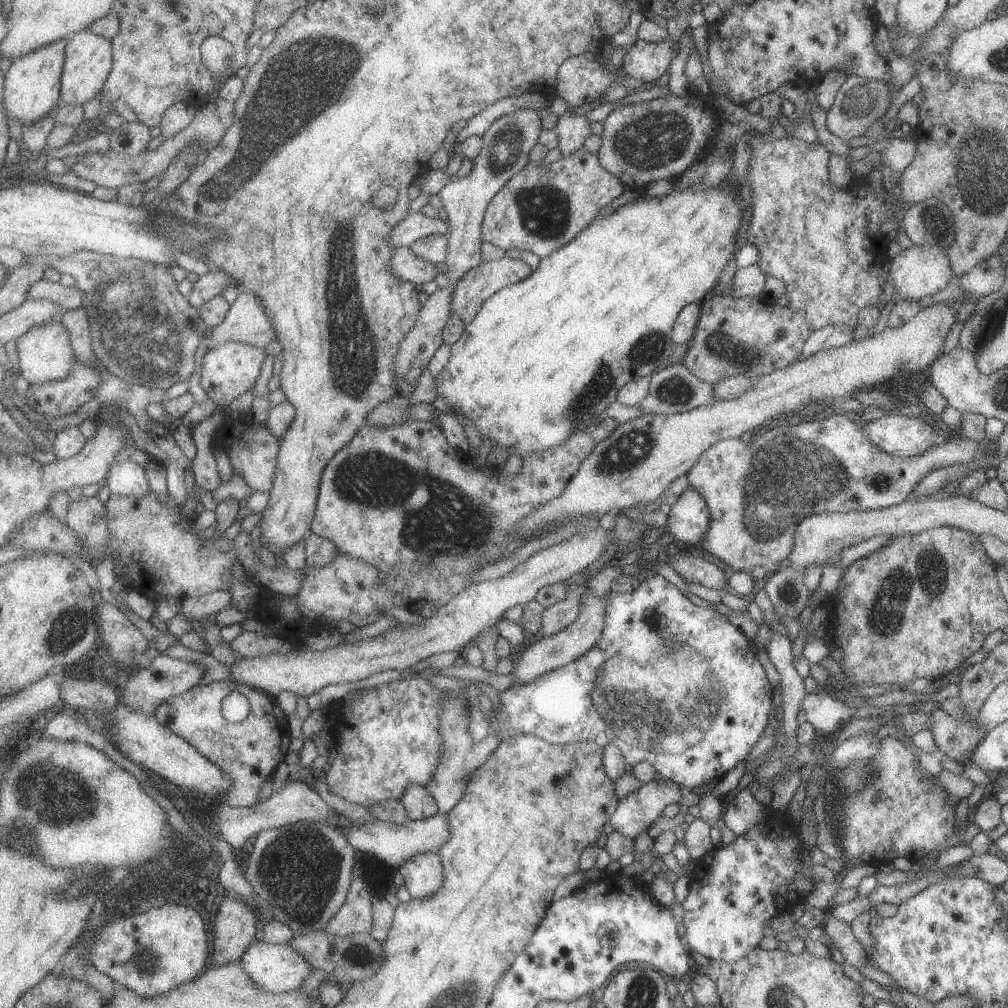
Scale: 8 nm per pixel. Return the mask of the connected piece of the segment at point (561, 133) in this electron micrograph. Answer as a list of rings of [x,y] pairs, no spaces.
[[[567,109],[558,116],[553,129],[557,133],[557,147],[561,156],[571,154],[576,148],[582,146],[585,138],[592,134],[589,123],[583,115],[574,114]]]

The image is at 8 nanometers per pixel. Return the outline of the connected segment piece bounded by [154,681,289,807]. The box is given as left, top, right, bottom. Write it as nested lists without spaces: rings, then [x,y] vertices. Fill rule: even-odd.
[[[213,681],[196,686],[179,696],[169,698],[157,708],[155,714],[159,722],[187,739],[207,760],[214,762],[225,775],[230,777],[233,785],[226,793],[219,793],[215,801],[227,803],[234,807],[252,807],[259,803],[261,788],[271,780],[273,770],[283,756],[287,754],[289,738],[285,736],[287,724],[281,709],[272,695],[266,691],[237,682]],[[238,690],[251,701],[251,714],[241,722],[232,723],[223,714],[223,700]]]

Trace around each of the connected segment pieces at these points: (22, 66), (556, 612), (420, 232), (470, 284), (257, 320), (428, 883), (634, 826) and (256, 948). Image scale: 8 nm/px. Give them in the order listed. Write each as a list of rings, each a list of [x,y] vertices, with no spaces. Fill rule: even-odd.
[[[61,39],[50,45],[42,46],[25,56],[12,61],[5,73],[4,105],[9,116],[21,119],[21,126],[26,126],[41,120],[51,110],[57,110],[57,104],[62,100],[62,78],[66,65],[66,48],[70,39]]]
[[[575,577],[568,583],[568,593],[563,600],[545,607],[540,622],[540,631],[543,637],[548,637],[563,630],[575,620],[580,609],[580,598],[587,587],[581,577]]]
[[[410,212],[401,222],[398,222],[389,233],[388,241],[397,247],[408,247],[418,238],[430,235],[446,235],[449,225],[445,219],[427,217],[420,212]]]
[[[503,257],[497,261],[481,261],[477,266],[466,270],[453,287],[450,300],[450,315],[456,315],[464,326],[468,325],[486,301],[496,290],[527,278],[531,268],[522,259]]]
[[[239,292],[226,321],[206,330],[201,353],[231,341],[261,348],[273,340],[276,340],[275,331],[266,308],[254,294]]]
[[[417,853],[405,859],[397,868],[411,899],[433,894],[443,880],[443,867],[438,853]]]
[[[653,779],[642,785],[625,798],[618,799],[616,809],[608,818],[612,830],[618,832],[621,836],[633,840],[637,834],[646,831],[649,825],[657,816],[661,815],[661,811],[667,804],[679,802],[679,796],[682,788],[669,779]]]
[[[260,939],[250,946],[241,963],[254,983],[270,993],[297,989],[310,973],[309,964],[289,945]]]

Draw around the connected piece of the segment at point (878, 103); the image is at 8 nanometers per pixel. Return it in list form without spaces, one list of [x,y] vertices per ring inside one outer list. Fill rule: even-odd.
[[[849,75],[834,96],[833,104],[826,112],[826,127],[830,133],[836,134],[843,142],[853,136],[863,135],[889,108],[890,88],[888,84],[878,80],[867,80]]]

